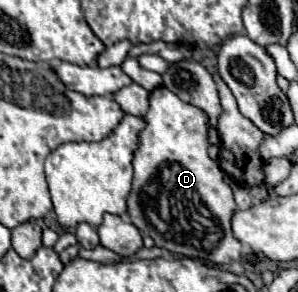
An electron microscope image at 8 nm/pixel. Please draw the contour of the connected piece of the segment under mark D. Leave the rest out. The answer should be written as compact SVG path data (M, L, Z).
M157 86L149 94L145 128L139 132L139 144L133 154L133 188L127 196L127 214L141 234L151 236L155 246L179 256L191 256L213 264L231 264L241 258L241 244L231 236L231 212L235 200L231 186L223 180L223 170L207 156L207 116L191 104L183 104L171 90Z

